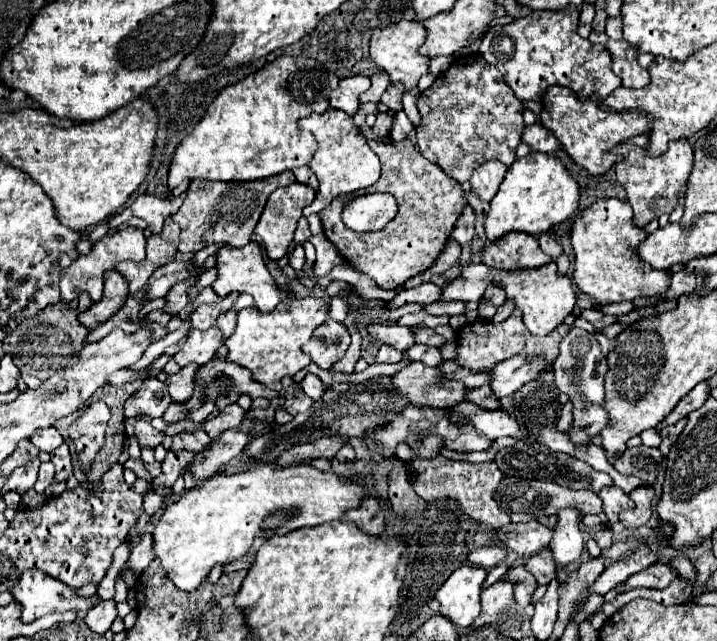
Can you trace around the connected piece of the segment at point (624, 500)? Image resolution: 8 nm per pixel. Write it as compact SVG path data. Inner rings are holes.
M614 485L612 487L604 487L598 495L604 501L602 509L604 509L604 513L606 513L606 517L608 517L610 523L618 521L618 513L622 509L632 509L634 507L632 499L620 487L614 487Z

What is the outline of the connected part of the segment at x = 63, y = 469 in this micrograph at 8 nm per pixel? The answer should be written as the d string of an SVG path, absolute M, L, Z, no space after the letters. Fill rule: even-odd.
M66 443L50 453L50 461L56 467L56 481L66 481L72 477L72 455Z

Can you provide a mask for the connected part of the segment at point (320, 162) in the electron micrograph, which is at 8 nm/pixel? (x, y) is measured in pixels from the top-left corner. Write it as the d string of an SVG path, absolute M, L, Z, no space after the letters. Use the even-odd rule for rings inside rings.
M328 109L322 115L312 113L306 119L298 121L302 131L310 131L316 137L318 149L310 161L310 169L314 171L314 175L320 181L320 189L316 193L316 199L312 201L312 205L308 205L302 213L304 217L317 214L322 211L332 199L340 197L340 195L348 195L354 193L358 189L370 187L372 183L378 181L380 177L380 161L376 157L376 153L368 147L364 135L360 133L360 129L352 123L352 117L346 115L344 111L338 109Z

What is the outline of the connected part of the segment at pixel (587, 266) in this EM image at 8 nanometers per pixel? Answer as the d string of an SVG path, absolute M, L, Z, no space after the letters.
M600 199L588 207L572 225L570 243L574 249L574 283L588 297L598 303L632 301L636 297L658 297L668 289L670 277L654 271L648 263L638 259L636 245L646 237L642 229L632 223L632 207L620 199Z

